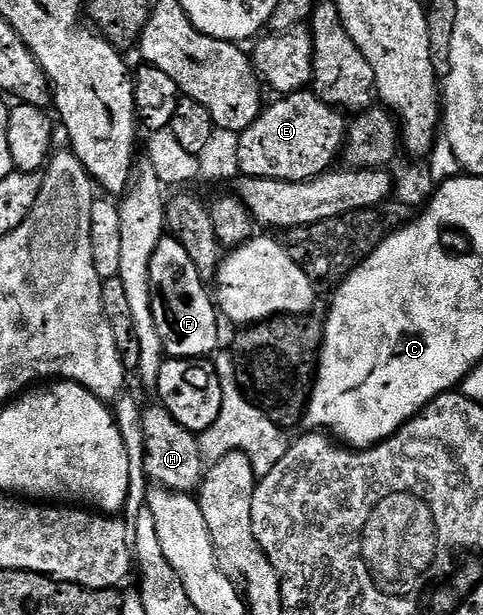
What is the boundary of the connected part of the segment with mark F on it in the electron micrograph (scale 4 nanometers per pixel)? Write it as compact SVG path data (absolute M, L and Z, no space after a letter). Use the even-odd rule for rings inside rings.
M161 240L150 262L152 283L152 309L158 334L169 357L211 357L220 340L220 328L216 325L218 308L206 289L206 282L198 274L198 266L190 262L190 254L177 240Z

